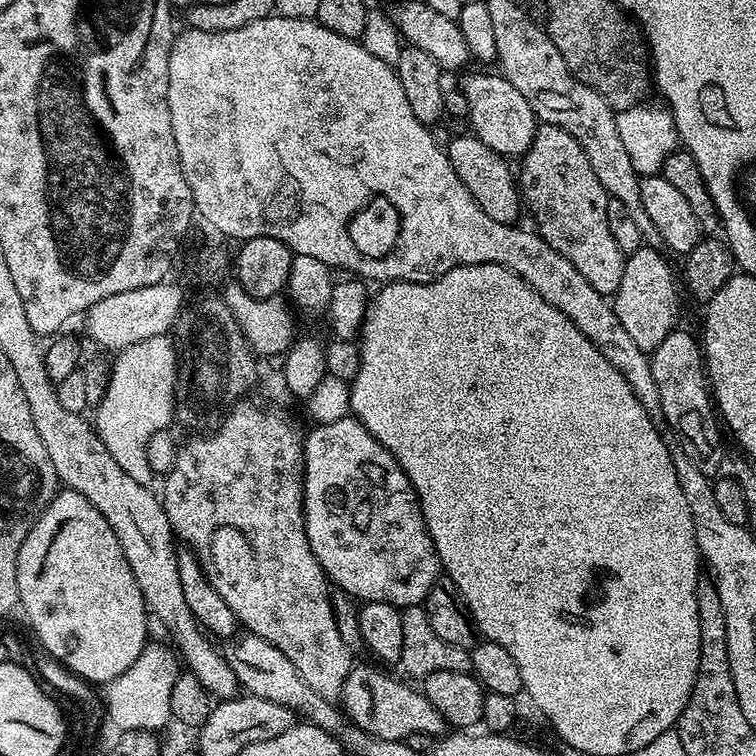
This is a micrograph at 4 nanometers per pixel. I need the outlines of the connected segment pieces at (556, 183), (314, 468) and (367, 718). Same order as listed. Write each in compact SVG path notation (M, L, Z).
M541 123L534 134L534 142L530 142L519 164L518 187L527 211L529 208L536 219L535 231L550 242L562 258L570 258L574 270L578 270L594 290L611 297L622 282L626 254L618 250L618 242L610 235L606 222L610 197L594 175L594 166L590 166L590 158L586 158L582 146L578 146L566 130Z
M351 414L343 416L338 422L312 426L312 429L306 432L303 437L303 442L304 529L306 530L306 538L310 542L310 550L314 550L314 558L318 558L325 576L335 587L337 584L342 591L357 596L357 601L360 602L386 602L401 610L423 605L430 586L434 586L434 582L442 575L442 569L438 554L434 550L434 542L426 530L426 522L420 509L420 503L416 501L414 486L410 482L410 478L406 478L406 474L400 463L394 458L394 454L390 450L386 450L386 446L382 446L382 442L378 442L378 438L374 438L374 434L370 434L370 430L366 430L366 426L361 420L357 420Z
M357 663L342 686L339 703L351 723L382 739L404 741L410 734L426 734L436 738L445 731L444 716L428 701L423 691L411 688L403 679L395 680L368 664Z

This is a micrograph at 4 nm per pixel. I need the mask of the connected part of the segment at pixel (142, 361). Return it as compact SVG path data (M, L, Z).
M167 335L158 336L135 342L117 351L114 358L116 361L111 361L104 396L94 408L94 427L106 450L110 450L110 458L114 458L134 482L151 485L152 464L144 447L171 422L172 408L177 407L178 348Z

